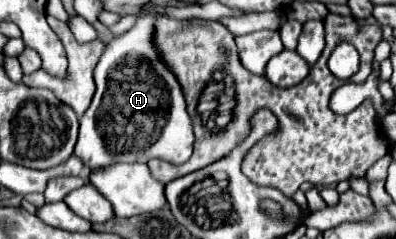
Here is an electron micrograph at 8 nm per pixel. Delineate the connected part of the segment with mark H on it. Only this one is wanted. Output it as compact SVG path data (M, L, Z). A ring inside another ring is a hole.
M145 16L127 32L117 36L95 68L97 92L89 110L81 118L75 154L89 170L115 162L147 162L161 158L183 164L193 152L193 128L185 110L181 86L159 60L151 36L157 18Z

